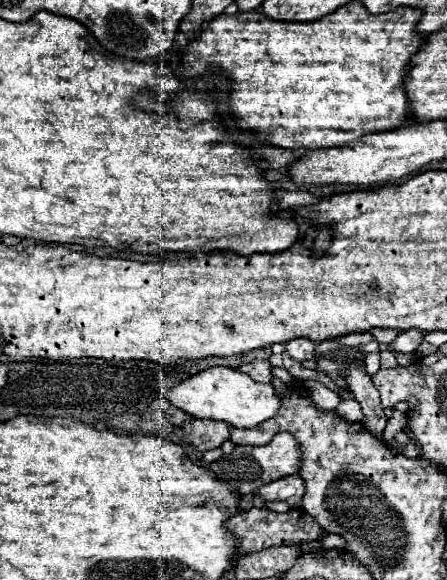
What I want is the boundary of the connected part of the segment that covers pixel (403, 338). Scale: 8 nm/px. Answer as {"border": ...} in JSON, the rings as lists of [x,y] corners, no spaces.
{"border":[[[404,330],[404,332],[398,332],[398,336],[388,344],[388,350],[392,352],[398,352],[398,354],[410,354],[414,352],[420,342],[422,342],[422,332],[418,330]]]}

